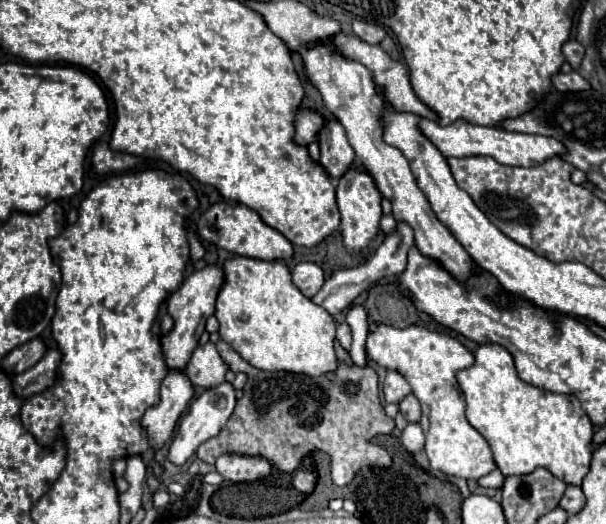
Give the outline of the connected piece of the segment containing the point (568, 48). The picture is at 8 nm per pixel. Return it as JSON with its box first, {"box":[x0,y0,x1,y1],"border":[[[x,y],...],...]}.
{"box":[563,40,585,70],"border":[[[567,40],[563,44],[563,56],[567,58],[567,62],[577,70],[581,60],[583,60],[583,54],[585,54],[585,48],[577,42],[577,40]]]}

